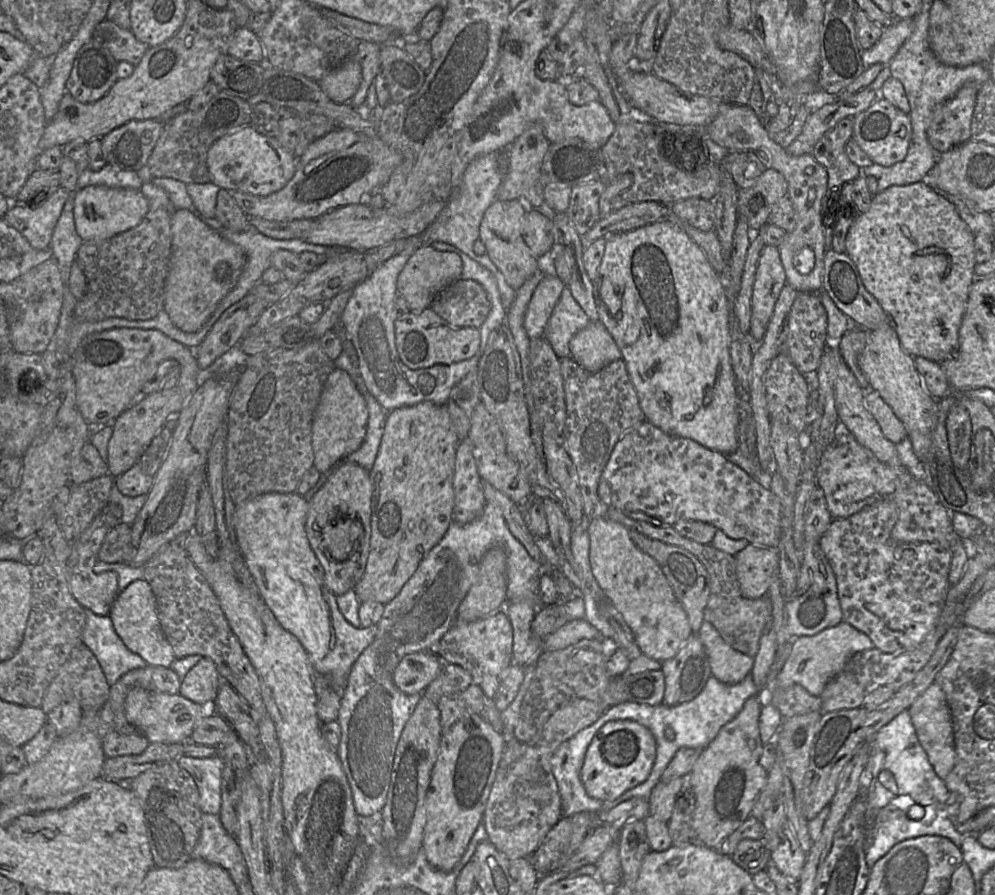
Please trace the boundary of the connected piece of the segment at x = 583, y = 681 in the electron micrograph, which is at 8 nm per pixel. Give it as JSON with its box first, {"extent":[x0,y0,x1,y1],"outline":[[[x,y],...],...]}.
{"extent":[514,639,665,745],"outline":[[[582,639],[565,649],[542,651],[535,663],[535,671],[522,700],[520,715],[514,737],[526,744],[535,745],[541,738],[543,728],[550,716],[569,702],[584,698],[602,702],[613,707],[624,702],[635,702],[651,706],[663,702],[665,677],[661,670],[652,670],[635,675],[611,677],[604,664],[600,640]]]}

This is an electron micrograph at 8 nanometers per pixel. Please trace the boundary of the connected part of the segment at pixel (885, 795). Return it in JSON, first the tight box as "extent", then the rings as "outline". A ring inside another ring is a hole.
{"extent":[861,756,964,868],"outline":[[[870,756],[861,776],[861,789],[867,802],[864,816],[865,840],[864,851],[868,868],[882,858],[894,845],[910,838],[924,835],[941,836],[950,839],[956,846],[962,846],[964,836],[960,834],[953,822],[953,818],[946,815],[942,809],[931,811],[928,807],[919,805],[916,801],[907,799],[903,806],[896,806],[896,796],[883,785],[883,777],[879,781],[878,774],[873,771],[874,759]],[[926,810],[926,811],[925,811]],[[932,812],[937,812],[933,817]],[[922,818],[922,819],[920,819]]]}

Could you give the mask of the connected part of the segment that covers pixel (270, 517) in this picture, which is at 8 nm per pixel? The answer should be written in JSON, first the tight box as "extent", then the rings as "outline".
{"extent":[233,492,378,697],"outline":[[[296,492],[262,494],[236,504],[233,516],[235,532],[261,598],[267,603],[282,627],[300,641],[315,669],[328,680],[330,688],[342,697],[353,665],[374,642],[378,627],[374,625],[368,628],[356,628],[340,612],[337,596],[326,586],[324,569],[311,548],[305,531],[308,508],[309,502]]]}

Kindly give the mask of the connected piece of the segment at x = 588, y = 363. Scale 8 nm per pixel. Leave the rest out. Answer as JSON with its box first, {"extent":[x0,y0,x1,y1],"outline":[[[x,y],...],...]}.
{"extent":[569,321,622,373],"outline":[[[590,321],[569,343],[571,358],[590,373],[600,371],[622,354],[605,325]]]}

